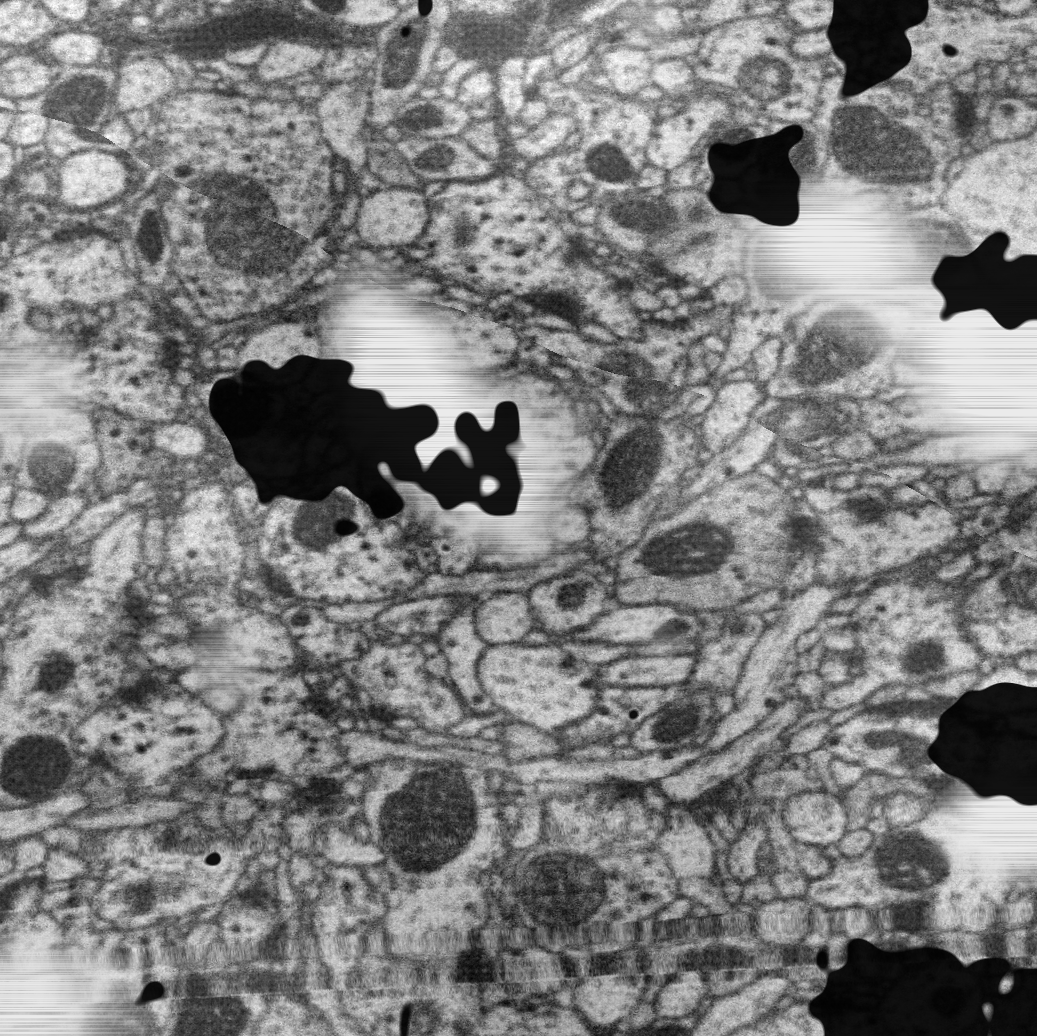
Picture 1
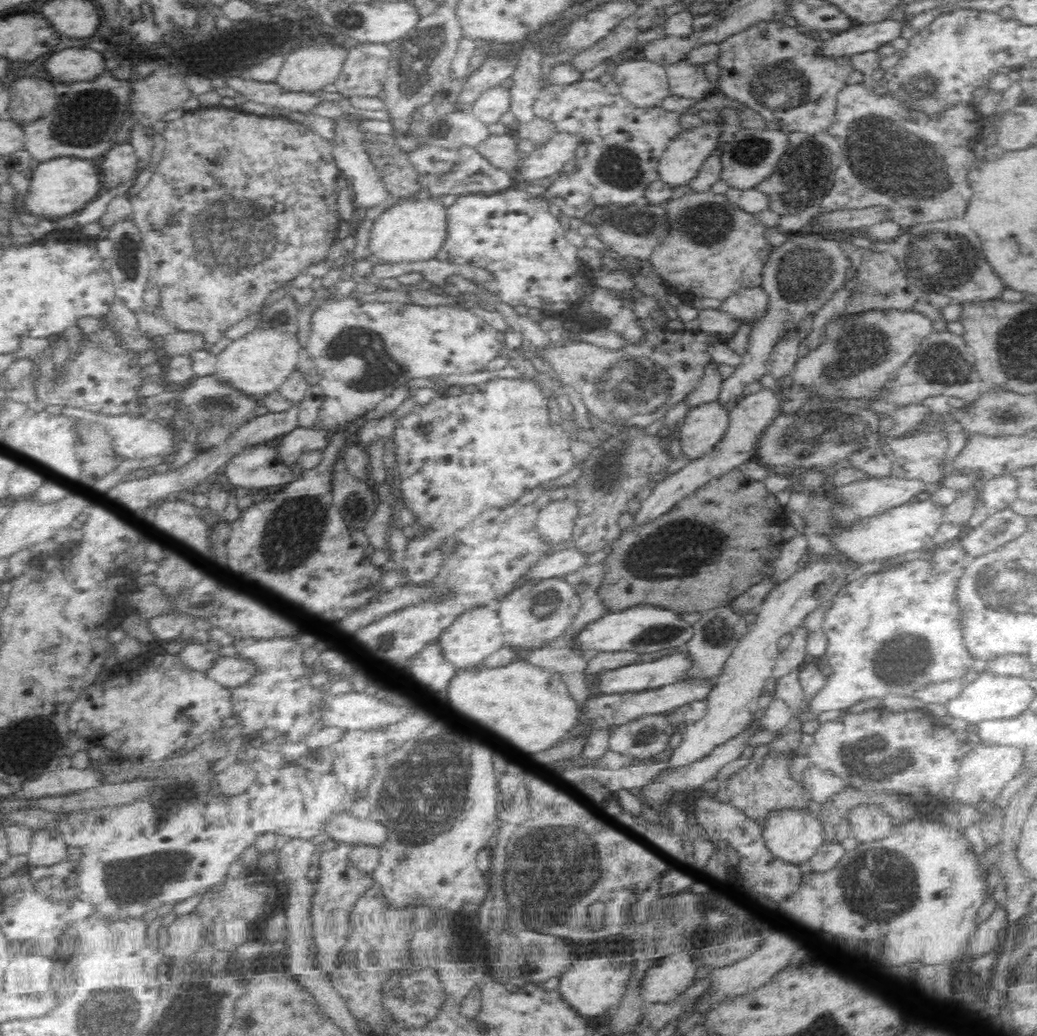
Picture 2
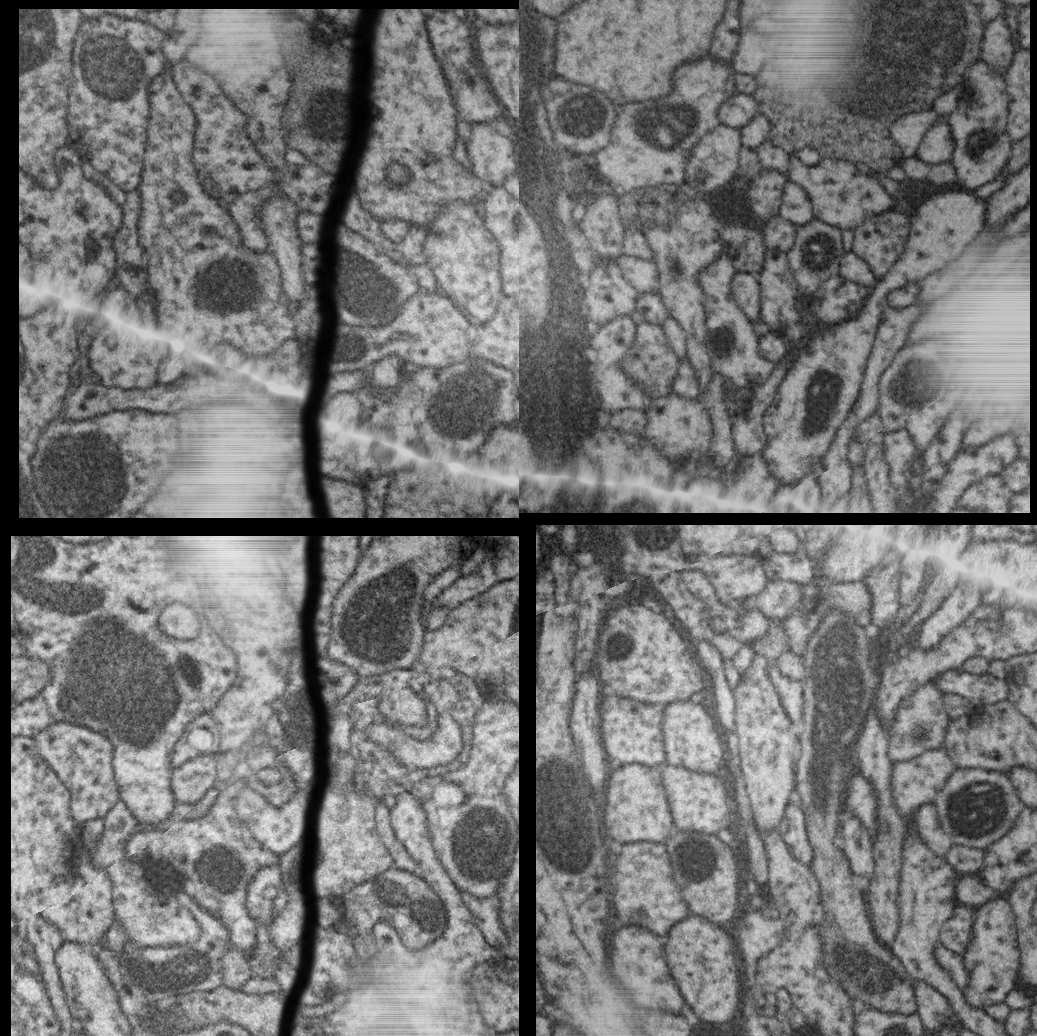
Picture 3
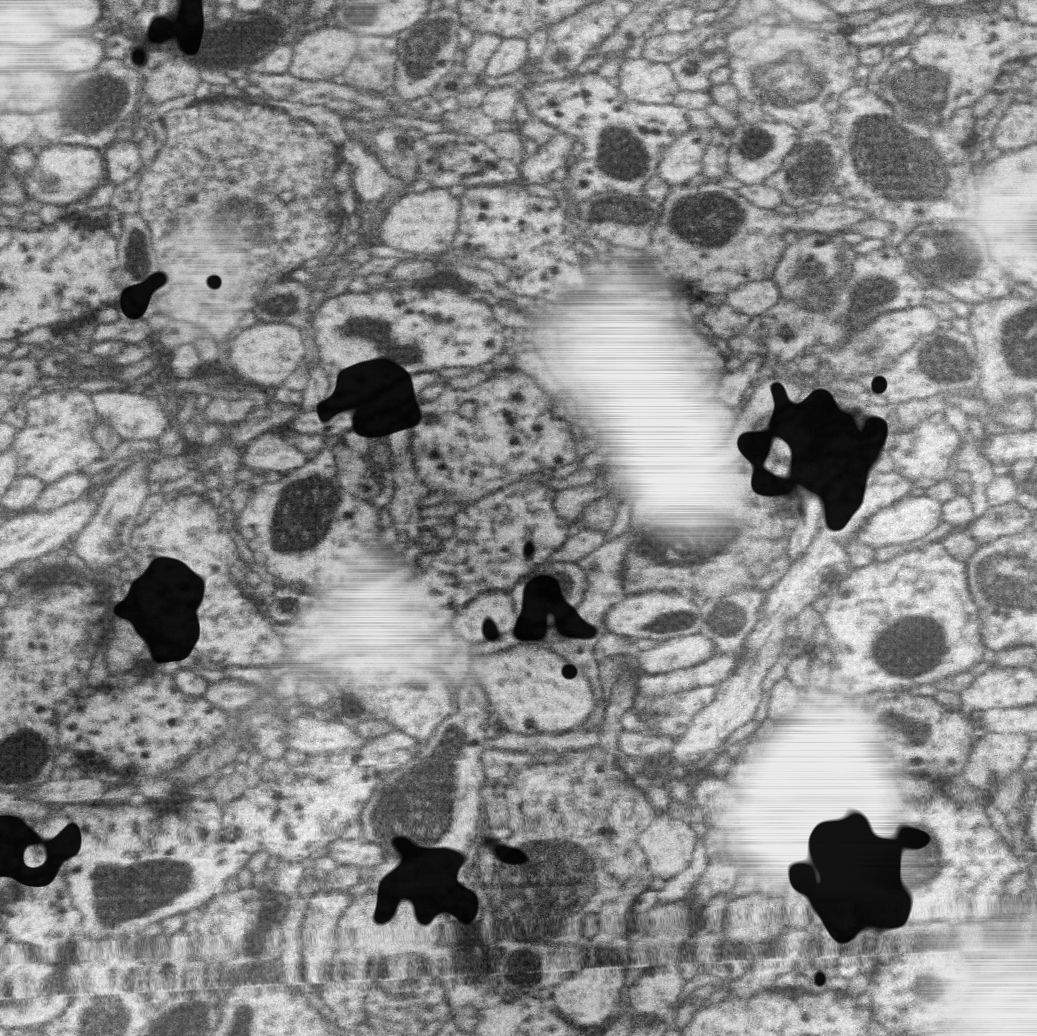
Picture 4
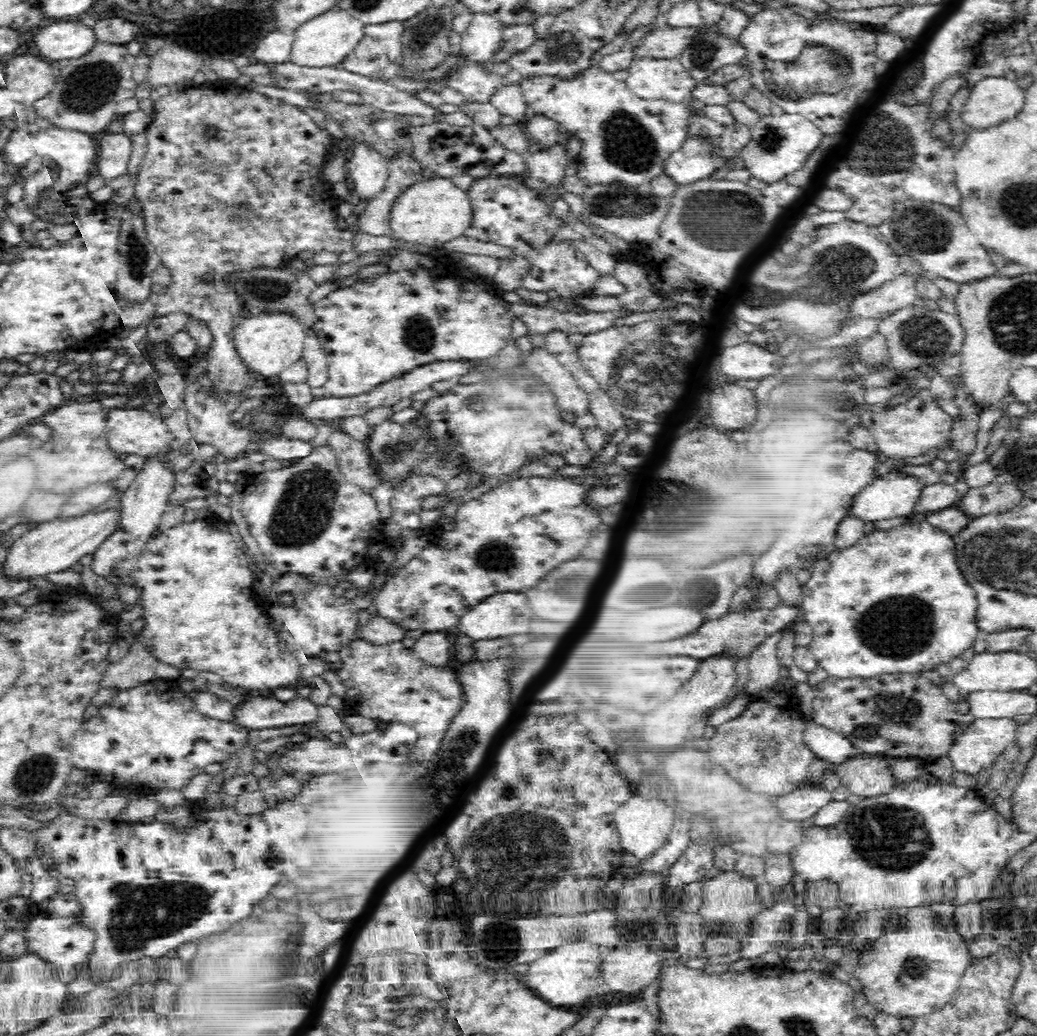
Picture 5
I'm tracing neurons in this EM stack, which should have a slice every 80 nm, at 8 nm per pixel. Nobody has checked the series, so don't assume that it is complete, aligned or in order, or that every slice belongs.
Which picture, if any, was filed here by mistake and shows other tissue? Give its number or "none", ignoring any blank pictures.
3

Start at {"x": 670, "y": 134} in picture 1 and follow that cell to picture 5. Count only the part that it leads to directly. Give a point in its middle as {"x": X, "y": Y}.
{"x": 693, "y": 163}

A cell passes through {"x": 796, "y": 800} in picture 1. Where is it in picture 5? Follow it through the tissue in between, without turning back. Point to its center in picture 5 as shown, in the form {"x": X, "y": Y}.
{"x": 800, "y": 806}

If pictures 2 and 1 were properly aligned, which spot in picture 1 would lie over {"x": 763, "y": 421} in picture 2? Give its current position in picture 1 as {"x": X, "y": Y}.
{"x": 751, "y": 408}

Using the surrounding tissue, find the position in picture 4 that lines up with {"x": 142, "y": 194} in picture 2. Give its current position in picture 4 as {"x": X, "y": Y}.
{"x": 149, "y": 182}

